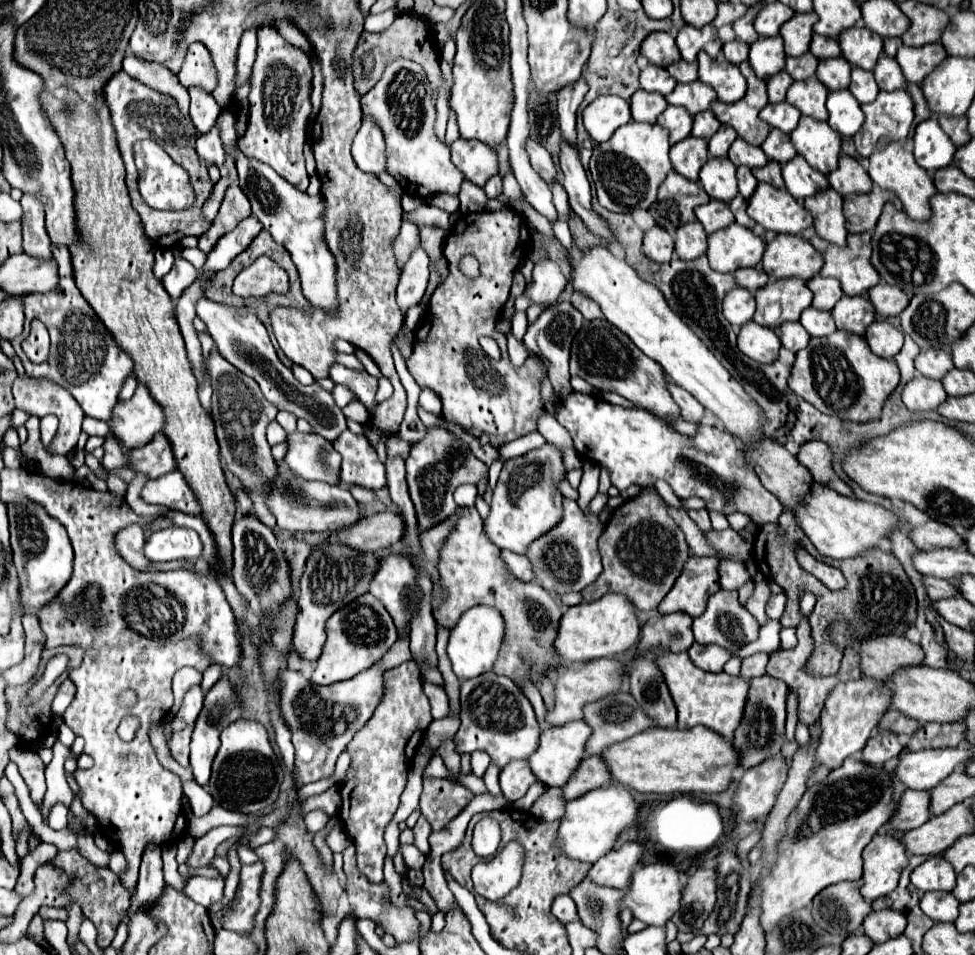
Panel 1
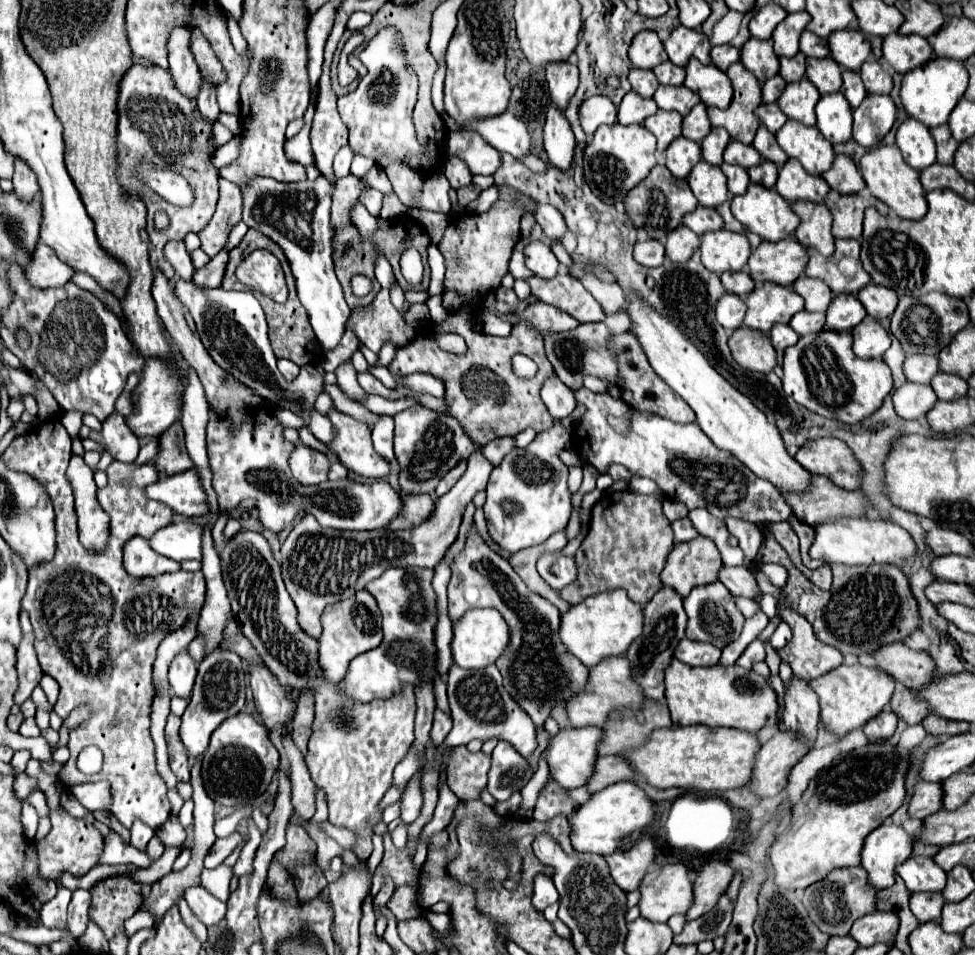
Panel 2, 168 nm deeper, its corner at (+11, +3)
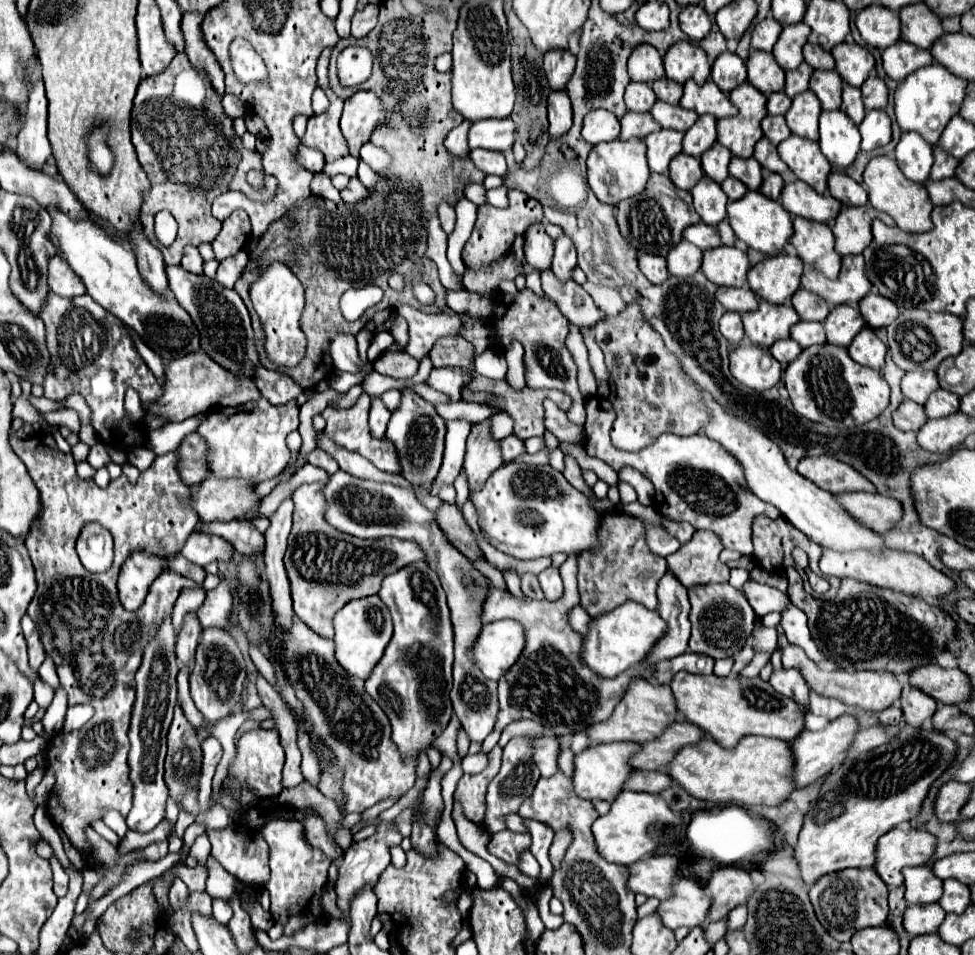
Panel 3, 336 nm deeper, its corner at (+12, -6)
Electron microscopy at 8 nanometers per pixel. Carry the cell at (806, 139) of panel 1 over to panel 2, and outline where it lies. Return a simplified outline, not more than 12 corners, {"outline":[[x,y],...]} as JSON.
{"outline":[[787,120],[777,142],[813,176],[833,164],[833,146],[815,126]]}

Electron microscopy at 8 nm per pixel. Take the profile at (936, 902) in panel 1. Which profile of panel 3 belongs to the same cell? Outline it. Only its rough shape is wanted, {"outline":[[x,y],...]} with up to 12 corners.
{"outline":[[938,903],[910,905],[904,927],[910,937],[936,933],[946,913]]}

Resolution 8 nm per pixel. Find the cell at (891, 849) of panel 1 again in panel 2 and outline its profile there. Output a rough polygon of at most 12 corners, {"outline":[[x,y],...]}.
{"outline":[[881,824],[865,838],[861,866],[873,888],[895,884],[913,836]]}

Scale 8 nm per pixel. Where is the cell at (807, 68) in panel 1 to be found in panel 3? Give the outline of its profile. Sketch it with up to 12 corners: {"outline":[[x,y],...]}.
{"outline":[[802,63],[786,71],[784,93],[788,97],[806,91],[812,69]]}

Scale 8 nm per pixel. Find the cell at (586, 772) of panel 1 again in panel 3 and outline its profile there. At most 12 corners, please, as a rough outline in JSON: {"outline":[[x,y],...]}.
{"outline":[[632,771],[622,789],[660,793],[672,779],[662,771]]}

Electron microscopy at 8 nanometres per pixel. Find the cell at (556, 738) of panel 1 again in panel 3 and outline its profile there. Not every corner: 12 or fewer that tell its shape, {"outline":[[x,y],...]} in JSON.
{"outline":[[598,743],[574,757],[574,793],[616,797],[638,743]]}

